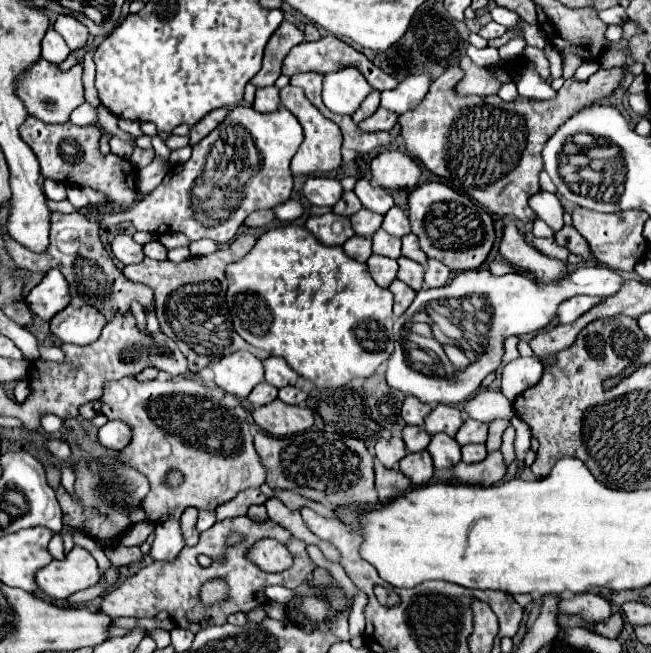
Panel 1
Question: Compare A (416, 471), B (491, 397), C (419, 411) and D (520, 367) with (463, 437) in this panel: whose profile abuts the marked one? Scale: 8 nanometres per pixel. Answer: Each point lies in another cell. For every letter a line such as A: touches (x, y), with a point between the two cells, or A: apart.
A: apart
B: touches (476, 419)
C: apart
D: apart

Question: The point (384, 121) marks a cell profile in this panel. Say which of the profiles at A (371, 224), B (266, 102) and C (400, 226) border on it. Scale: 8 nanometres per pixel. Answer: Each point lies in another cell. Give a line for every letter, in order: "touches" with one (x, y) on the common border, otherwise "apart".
A: apart
B: apart
C: apart

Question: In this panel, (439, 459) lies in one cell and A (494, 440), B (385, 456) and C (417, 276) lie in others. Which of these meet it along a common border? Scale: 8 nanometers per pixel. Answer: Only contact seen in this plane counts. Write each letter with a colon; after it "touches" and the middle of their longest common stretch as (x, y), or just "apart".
A: apart
B: apart
C: apart

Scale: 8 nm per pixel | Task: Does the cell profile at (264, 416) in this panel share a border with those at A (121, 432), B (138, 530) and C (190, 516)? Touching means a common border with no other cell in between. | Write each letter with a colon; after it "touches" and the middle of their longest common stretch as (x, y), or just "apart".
A: apart
B: apart
C: apart

